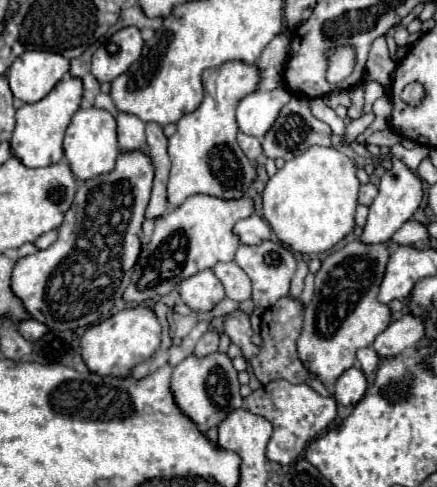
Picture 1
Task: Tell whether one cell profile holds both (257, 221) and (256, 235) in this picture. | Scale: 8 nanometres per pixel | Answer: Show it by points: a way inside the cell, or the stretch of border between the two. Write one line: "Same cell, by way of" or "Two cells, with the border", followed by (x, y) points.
Same cell, by way of (257, 228)

